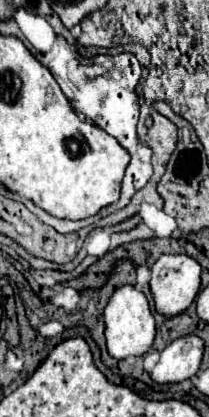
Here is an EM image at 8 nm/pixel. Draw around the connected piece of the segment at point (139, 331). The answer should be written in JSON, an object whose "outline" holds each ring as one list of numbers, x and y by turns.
{"outline":[[126,284,114,290,104,310,104,322,106,322,106,346,110,356,122,360,128,356,142,356,152,348,156,336,156,320,150,310,150,302,146,294,136,286]]}

